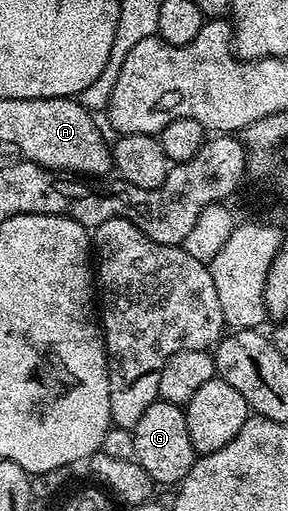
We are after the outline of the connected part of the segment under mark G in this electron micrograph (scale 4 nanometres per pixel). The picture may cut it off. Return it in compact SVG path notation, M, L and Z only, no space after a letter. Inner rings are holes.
M161 400L153 402L140 416L140 420L133 428L134 439L136 440L136 452L133 459L152 476L152 480L159 487L174 488L178 483L188 476L190 469L194 467L196 455L192 448L192 440L188 436L188 420L183 407L163 402Z

